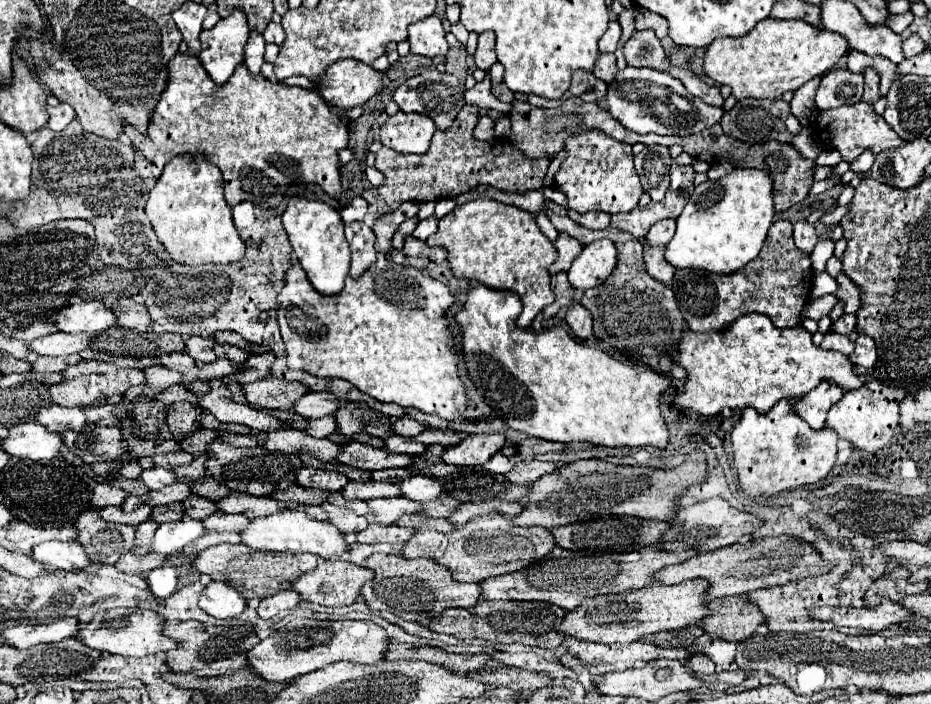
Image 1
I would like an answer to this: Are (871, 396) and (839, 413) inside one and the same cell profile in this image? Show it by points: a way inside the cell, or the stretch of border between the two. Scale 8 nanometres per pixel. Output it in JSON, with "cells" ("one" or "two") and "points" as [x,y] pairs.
{"cells":"one","points":[[860,416]]}

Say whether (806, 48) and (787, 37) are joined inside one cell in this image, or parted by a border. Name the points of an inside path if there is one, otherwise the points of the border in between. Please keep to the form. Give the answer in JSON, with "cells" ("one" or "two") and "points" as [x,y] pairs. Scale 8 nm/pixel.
{"cells":"one","points":[[800,50]]}

